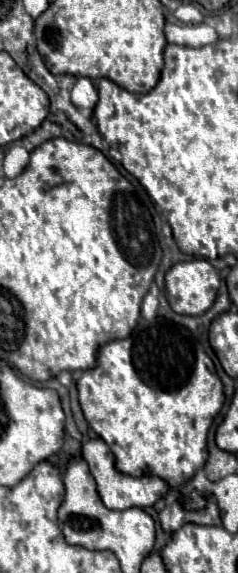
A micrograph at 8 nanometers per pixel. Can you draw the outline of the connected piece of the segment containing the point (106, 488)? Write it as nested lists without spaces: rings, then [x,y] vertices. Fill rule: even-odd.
[[[90,439],[82,445],[82,457],[86,459],[90,473],[96,481],[98,487],[98,495],[102,499],[102,503],[108,509],[130,509],[130,507],[152,507],[160,497],[166,497],[170,493],[170,487],[164,479],[156,477],[156,475],[144,475],[144,477],[132,477],[132,475],[124,475],[114,467],[114,455],[110,453],[110,449],[106,447],[106,443],[102,439]]]

